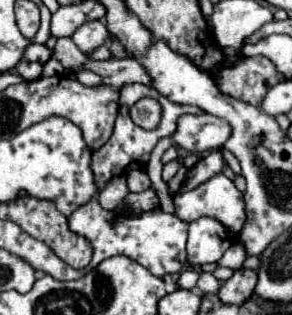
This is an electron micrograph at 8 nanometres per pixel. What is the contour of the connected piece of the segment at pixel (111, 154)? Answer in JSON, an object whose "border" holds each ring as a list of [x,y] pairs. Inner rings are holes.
{"border":[[[125,84],[119,88],[119,116],[115,120],[115,128],[113,128],[113,134],[111,138],[99,148],[93,152],[93,172],[95,172],[95,184],[97,188],[101,190],[111,178],[115,176],[121,176],[125,172],[129,172],[131,168],[137,168],[141,162],[149,162],[149,154],[151,150],[155,148],[157,140],[163,138],[163,136],[171,136],[171,132],[175,132],[175,120],[181,116],[181,114],[201,114],[203,110],[197,108],[197,106],[183,106],[183,104],[175,104],[171,100],[163,100],[163,96],[159,96],[159,92],[155,92],[153,88],[145,86],[145,84]],[[141,98],[155,98],[161,108],[163,108],[163,116],[161,116],[161,122],[155,130],[147,132],[139,126],[133,124],[133,120],[129,118],[129,108],[141,100]]]}

